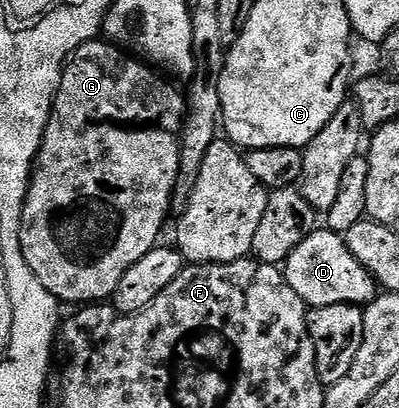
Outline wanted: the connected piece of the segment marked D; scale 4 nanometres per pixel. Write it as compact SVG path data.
M328 227L315 228L300 247L296 247L284 262L288 287L304 299L308 307L332 307L333 305L356 305L365 307L378 296L380 286L374 276L352 255L341 233L333 233Z

